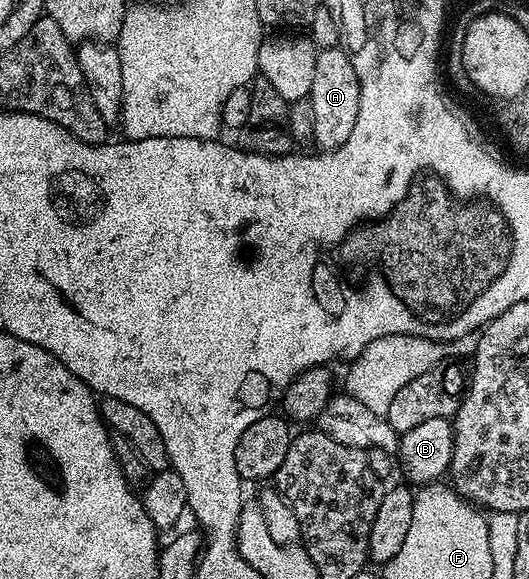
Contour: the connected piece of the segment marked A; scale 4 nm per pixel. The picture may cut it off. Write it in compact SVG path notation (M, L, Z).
M344 47L320 49L315 58L315 78L311 81L311 90L307 99L311 102L315 113L315 138L313 144L318 149L328 150L343 146L351 130L355 130L355 122L359 118L359 78L355 74L355 66L351 66L351 58Z

